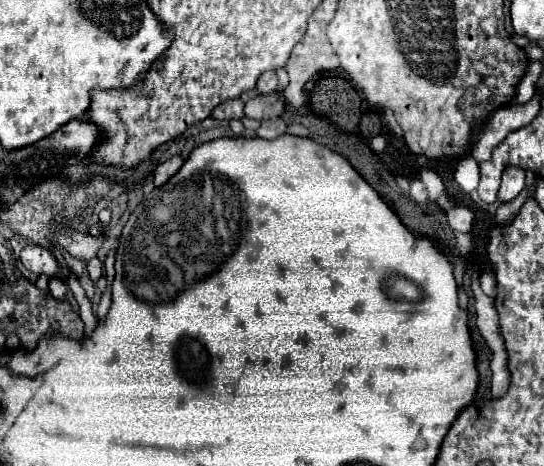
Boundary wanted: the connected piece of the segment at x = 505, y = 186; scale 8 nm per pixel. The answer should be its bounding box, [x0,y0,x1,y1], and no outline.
[499,166,525,202]

